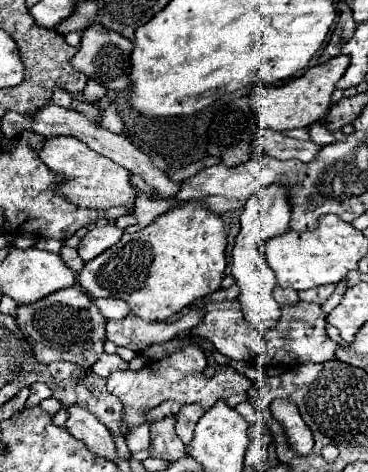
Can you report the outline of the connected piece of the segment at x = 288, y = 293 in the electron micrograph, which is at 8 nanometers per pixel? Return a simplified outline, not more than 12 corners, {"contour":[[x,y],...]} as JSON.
{"contour":[[273,288],[273,298],[281,306],[297,304],[295,290]]}

